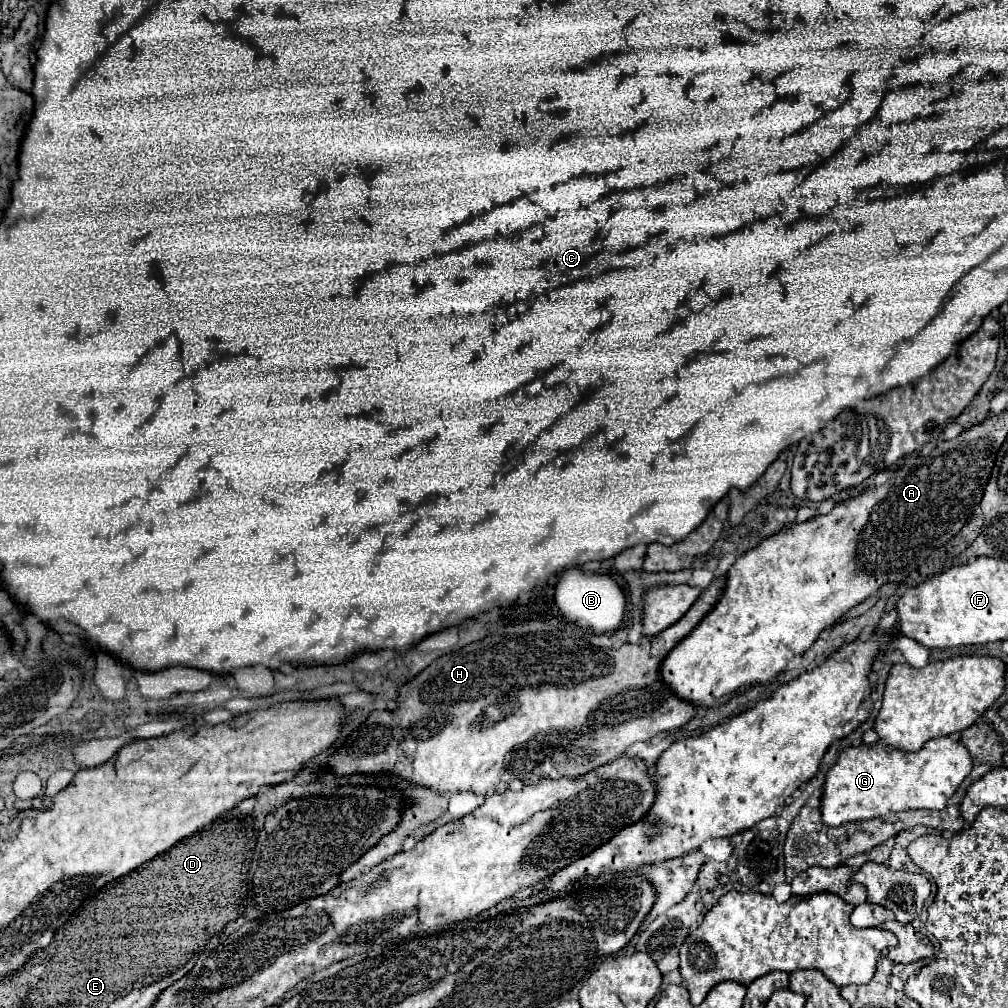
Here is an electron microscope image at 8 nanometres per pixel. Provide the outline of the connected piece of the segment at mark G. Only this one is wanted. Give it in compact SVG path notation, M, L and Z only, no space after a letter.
M955 738L929 740L921 752L901 752L887 744L845 748L827 772L821 814L827 826L871 820L911 808L943 810L973 768L969 750Z

